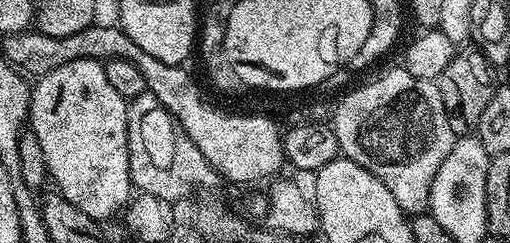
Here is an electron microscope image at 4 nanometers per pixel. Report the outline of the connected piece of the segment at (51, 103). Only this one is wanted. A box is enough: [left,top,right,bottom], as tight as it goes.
[30,59,132,222]

